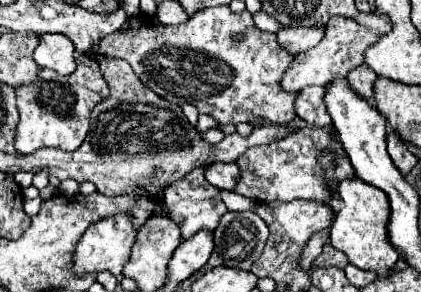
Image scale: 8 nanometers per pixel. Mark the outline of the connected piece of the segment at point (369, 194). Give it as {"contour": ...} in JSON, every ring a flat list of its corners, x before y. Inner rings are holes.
{"contour":[[353,178,353,180,341,180,339,196,343,206,333,218,329,244,335,250,343,252,349,258,349,264,357,268,373,270,377,274,393,270,395,262,399,260,399,254,397,250,393,250,393,246,389,246,389,240,385,238,385,220,389,216,385,192,361,182,359,178]]}

